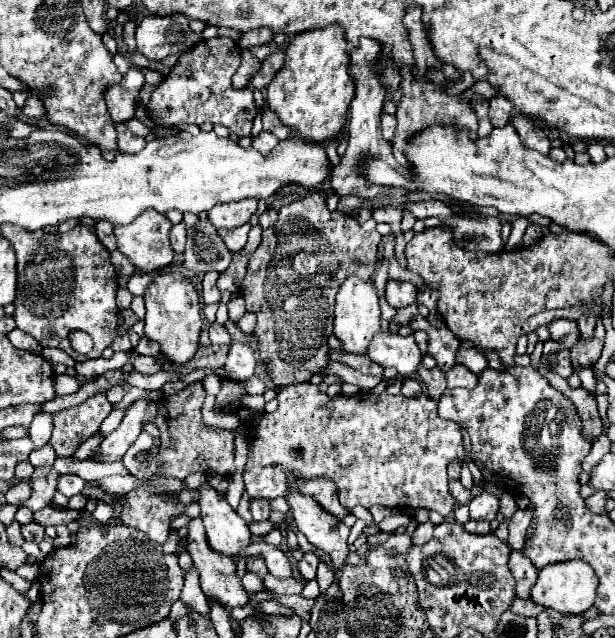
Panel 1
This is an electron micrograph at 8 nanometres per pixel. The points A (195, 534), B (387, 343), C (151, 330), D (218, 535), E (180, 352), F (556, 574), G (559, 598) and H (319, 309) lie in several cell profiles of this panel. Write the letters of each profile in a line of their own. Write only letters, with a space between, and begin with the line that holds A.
A
B
C E
D
F G
H

